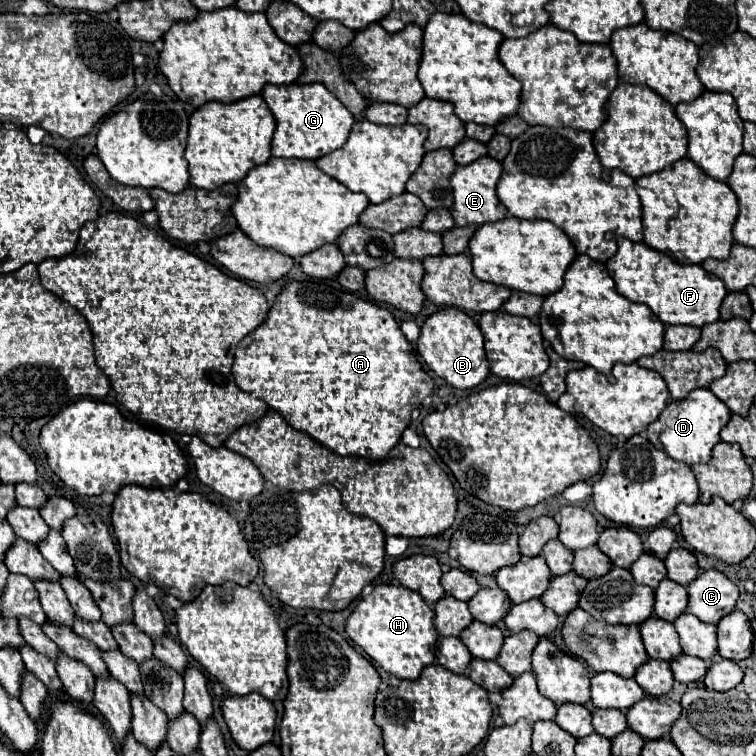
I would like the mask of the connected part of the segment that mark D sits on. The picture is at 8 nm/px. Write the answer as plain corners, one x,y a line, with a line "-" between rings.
694,389
686,399
670,401
660,419
648,425
648,441
652,441
656,449
666,451
676,461
684,461
688,465
702,463
710,459
712,447
720,441
718,433
728,423
728,419
730,409
710,389

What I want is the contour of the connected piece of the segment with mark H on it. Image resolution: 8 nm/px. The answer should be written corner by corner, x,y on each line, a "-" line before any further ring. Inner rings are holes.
382,583
354,607
346,621
346,633
386,673
396,675
398,679
416,679
420,671
434,661
438,631
432,617
432,607
418,591

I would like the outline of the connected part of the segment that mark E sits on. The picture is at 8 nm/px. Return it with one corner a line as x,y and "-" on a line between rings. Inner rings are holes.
484,155
478,161
472,161
470,165
456,167
456,171
450,175
450,187
452,187
452,195
454,195
454,205
452,205
450,213
458,227
468,225
468,223
482,225
488,221
500,221
508,215
506,207
496,197
496,181
498,181
500,173
502,173
502,163
492,159
490,155

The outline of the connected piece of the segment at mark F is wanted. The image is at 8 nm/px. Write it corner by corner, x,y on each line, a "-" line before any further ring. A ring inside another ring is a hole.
620,241
614,257
606,261
606,269
616,283
620,295
630,301
644,303
664,325
694,325
702,327
720,317
718,309
726,297
726,285
702,265
682,265
670,255
660,253
646,243

